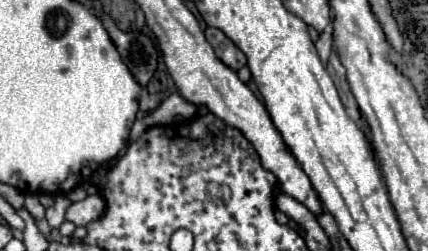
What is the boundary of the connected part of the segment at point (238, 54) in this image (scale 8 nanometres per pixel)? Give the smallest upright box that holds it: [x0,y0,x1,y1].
[205,28,247,70]

